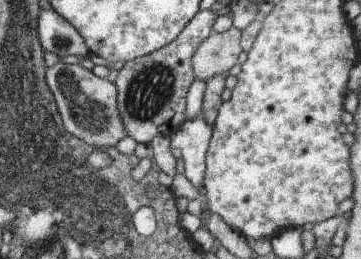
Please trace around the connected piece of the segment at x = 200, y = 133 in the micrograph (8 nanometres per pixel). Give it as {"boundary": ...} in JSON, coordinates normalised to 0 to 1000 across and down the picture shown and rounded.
{"boundary":[[[554,429],[529,463],[510,463],[471,525],[468,579],[490,568],[510,641],[510,680],[543,734],[562,710],[568,680],[568,595],[587,521]]]}

